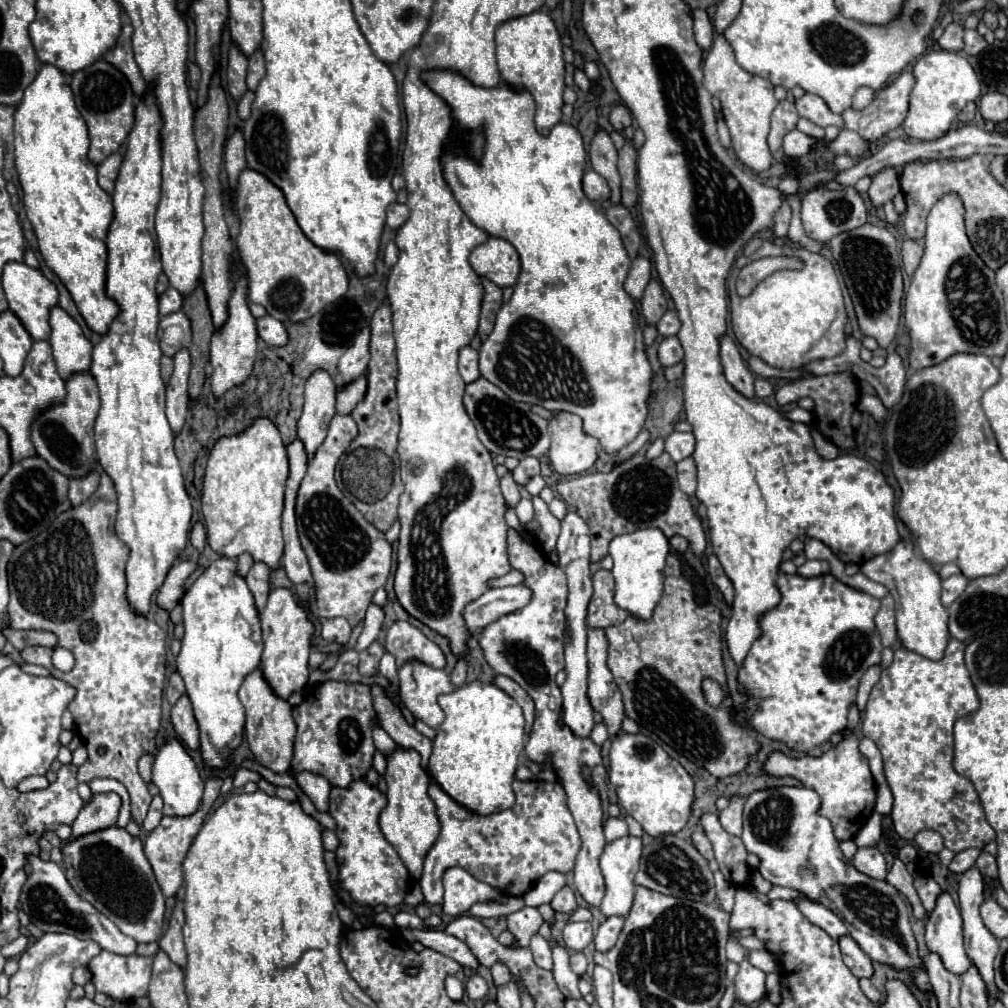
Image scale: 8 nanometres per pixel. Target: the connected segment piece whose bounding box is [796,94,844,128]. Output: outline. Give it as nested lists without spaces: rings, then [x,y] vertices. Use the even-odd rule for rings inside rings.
[[[804,94],[802,98],[796,100],[796,110],[798,110],[798,116],[802,118],[808,118],[810,122],[814,122],[816,126],[838,126],[838,128],[844,128],[844,122],[838,114],[832,114],[826,106],[826,102],[816,96],[816,94]]]

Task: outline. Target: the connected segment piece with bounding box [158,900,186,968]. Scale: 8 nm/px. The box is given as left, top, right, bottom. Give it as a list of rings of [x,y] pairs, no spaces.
[[[182,900],[176,902],[176,908],[172,912],[168,930],[164,932],[164,936],[160,938],[160,950],[164,950],[168,954],[168,958],[178,964],[180,968],[186,966],[186,950],[184,950],[184,942],[182,942],[182,924],[184,924],[184,910],[182,910]]]

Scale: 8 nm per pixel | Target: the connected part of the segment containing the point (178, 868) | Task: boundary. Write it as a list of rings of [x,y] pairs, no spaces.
[[[208,778],[206,780],[206,790],[204,790],[204,798],[202,798],[200,810],[196,814],[192,814],[192,816],[186,816],[186,818],[170,818],[170,816],[164,816],[162,822],[160,822],[160,826],[156,830],[152,830],[148,834],[148,838],[146,838],[146,842],[144,842],[144,854],[146,854],[146,858],[148,858],[150,866],[152,866],[154,876],[156,876],[156,880],[158,880],[158,884],[160,884],[160,888],[162,888],[162,892],[164,892],[166,898],[168,896],[174,896],[178,892],[178,888],[182,886],[182,882],[184,882],[182,862],[186,858],[186,852],[188,852],[194,836],[202,828],[204,818],[206,818],[206,814],[208,814],[208,810],[212,806],[212,802],[218,798],[220,786],[222,786],[222,780]]]

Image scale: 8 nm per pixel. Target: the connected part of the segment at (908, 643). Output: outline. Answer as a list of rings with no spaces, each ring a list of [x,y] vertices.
[[[898,542],[888,554],[874,556],[860,564],[860,572],[874,582],[884,584],[896,600],[896,628],[902,646],[928,660],[940,660],[948,646],[948,612],[940,602],[940,576],[932,566],[914,554],[910,542]]]

